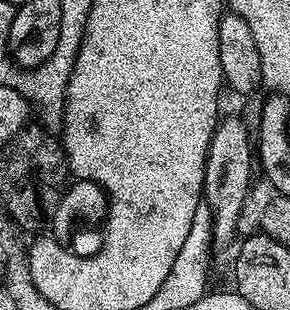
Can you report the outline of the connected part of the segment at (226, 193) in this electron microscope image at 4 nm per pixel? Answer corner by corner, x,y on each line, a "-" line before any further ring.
236,117
221,118
210,139
206,157
203,200
212,213
212,242
218,248
228,246
238,227
246,203
254,166
254,145
242,120

